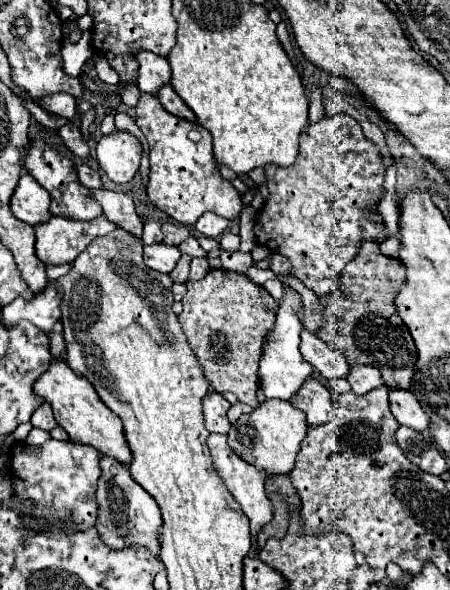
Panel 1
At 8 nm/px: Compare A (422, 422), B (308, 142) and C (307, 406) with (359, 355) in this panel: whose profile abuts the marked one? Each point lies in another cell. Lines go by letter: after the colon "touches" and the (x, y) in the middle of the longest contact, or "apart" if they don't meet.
A: touches (400, 389)
B: touches (359, 246)
C: apart

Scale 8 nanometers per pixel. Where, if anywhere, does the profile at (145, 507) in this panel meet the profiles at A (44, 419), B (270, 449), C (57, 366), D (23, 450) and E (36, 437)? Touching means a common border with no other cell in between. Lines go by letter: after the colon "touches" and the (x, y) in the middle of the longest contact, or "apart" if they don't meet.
A: apart
B: apart
C: touches (114, 457)
D: touches (96, 489)
E: apart

